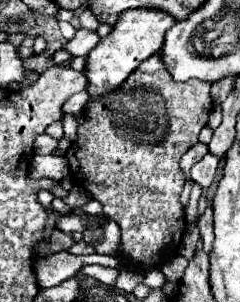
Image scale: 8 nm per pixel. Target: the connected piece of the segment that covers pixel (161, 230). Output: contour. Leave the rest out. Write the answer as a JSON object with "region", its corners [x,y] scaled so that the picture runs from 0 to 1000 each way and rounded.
{"region":[[[667,182],[617,189],[567,222],[567,242],[450,321],[367,334],[342,381],[350,407],[317,434],[317,467],[267,500],[292,540],[300,599],[358,626],[383,659],[425,672],[433,712],[475,725],[508,765],[508,858],[583,871],[600,891],[633,891],[742,844],[758,772],[775,758],[767,692],[750,679],[750,632],[767,619],[767,579],[750,566],[750,520],[825,474],[825,440],[867,401],[883,354],[875,275],[792,262],[742,275],[683,228]]]}

